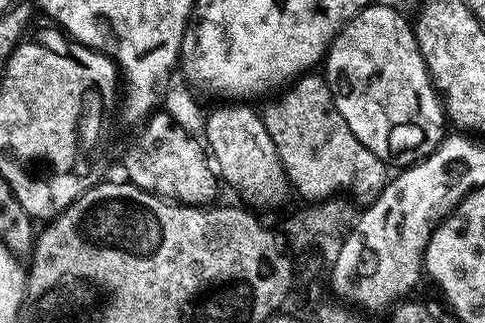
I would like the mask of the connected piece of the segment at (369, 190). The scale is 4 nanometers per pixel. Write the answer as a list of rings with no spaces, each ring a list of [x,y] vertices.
[[[309,72],[297,78],[279,95],[277,102],[262,110],[266,132],[274,140],[284,174],[291,189],[295,193],[297,190],[308,204],[335,199],[343,190],[349,190],[359,204],[374,202],[388,182],[389,167],[350,132],[350,124],[342,120],[327,81],[317,74]]]

